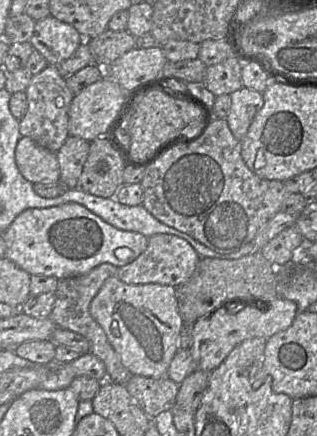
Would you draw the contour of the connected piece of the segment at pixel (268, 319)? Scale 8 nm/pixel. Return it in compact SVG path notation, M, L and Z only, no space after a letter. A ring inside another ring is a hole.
M283 297L271 301L269 308L262 308L268 302L253 304L231 304L231 308L240 309L238 314L228 314L225 306L221 306L211 314L197 320L192 325L192 345L190 352L196 365L196 370L207 372L217 368L228 354L240 343L252 338L269 338L290 327L299 313L295 302Z

